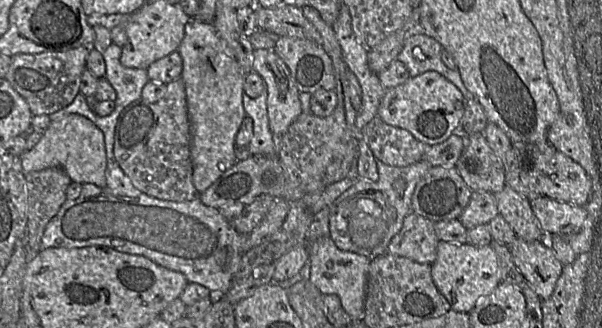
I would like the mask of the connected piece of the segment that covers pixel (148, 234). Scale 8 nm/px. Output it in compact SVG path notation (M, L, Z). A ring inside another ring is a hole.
M112 43L102 53L106 63L104 77L116 91L115 108L109 115L97 115L80 93L68 106L49 115L51 121L58 121L70 114L80 114L90 119L104 134L107 167L104 186L83 183L79 197L63 203L47 224L41 246L109 247L142 255L167 269L181 272L190 283L205 286L215 296L224 296L238 269L247 235L239 233L219 209L205 205L199 198L176 202L141 192L134 187L114 158L114 134L118 118L126 106L141 98L142 89L149 81L146 69L128 68L121 64L121 52L121 47Z

